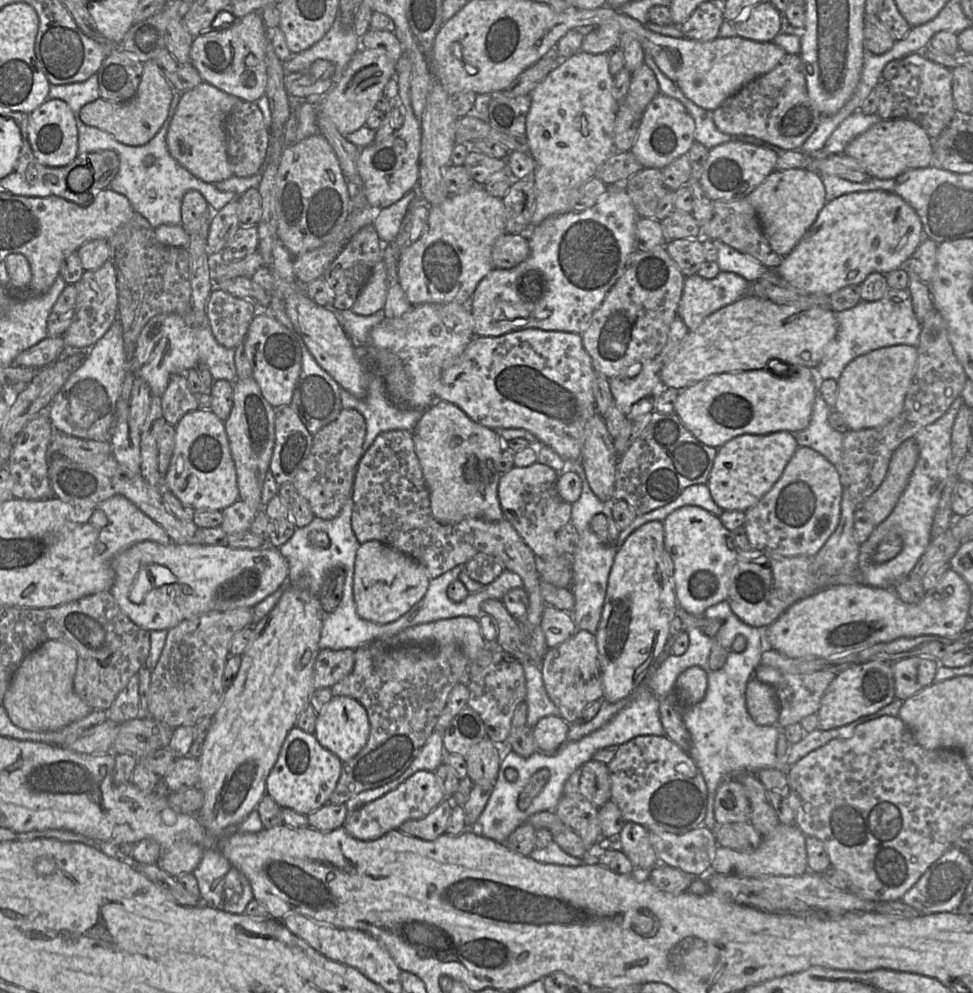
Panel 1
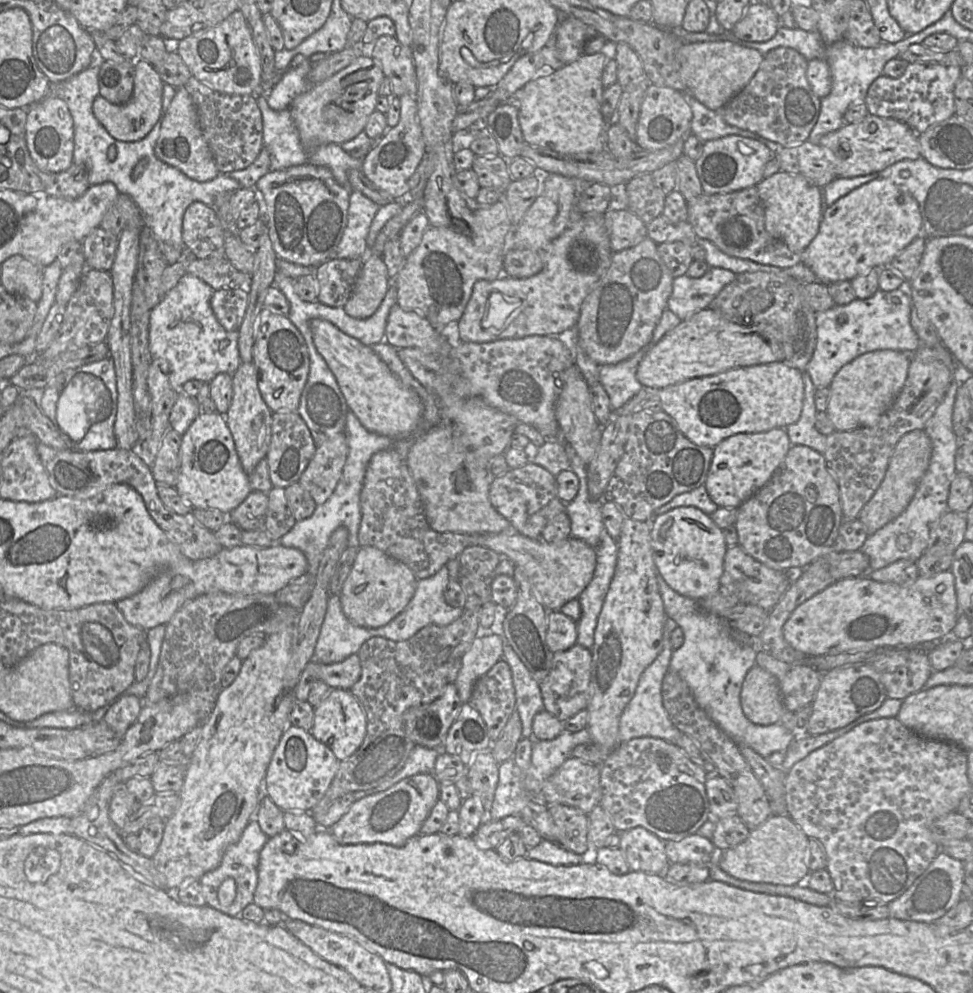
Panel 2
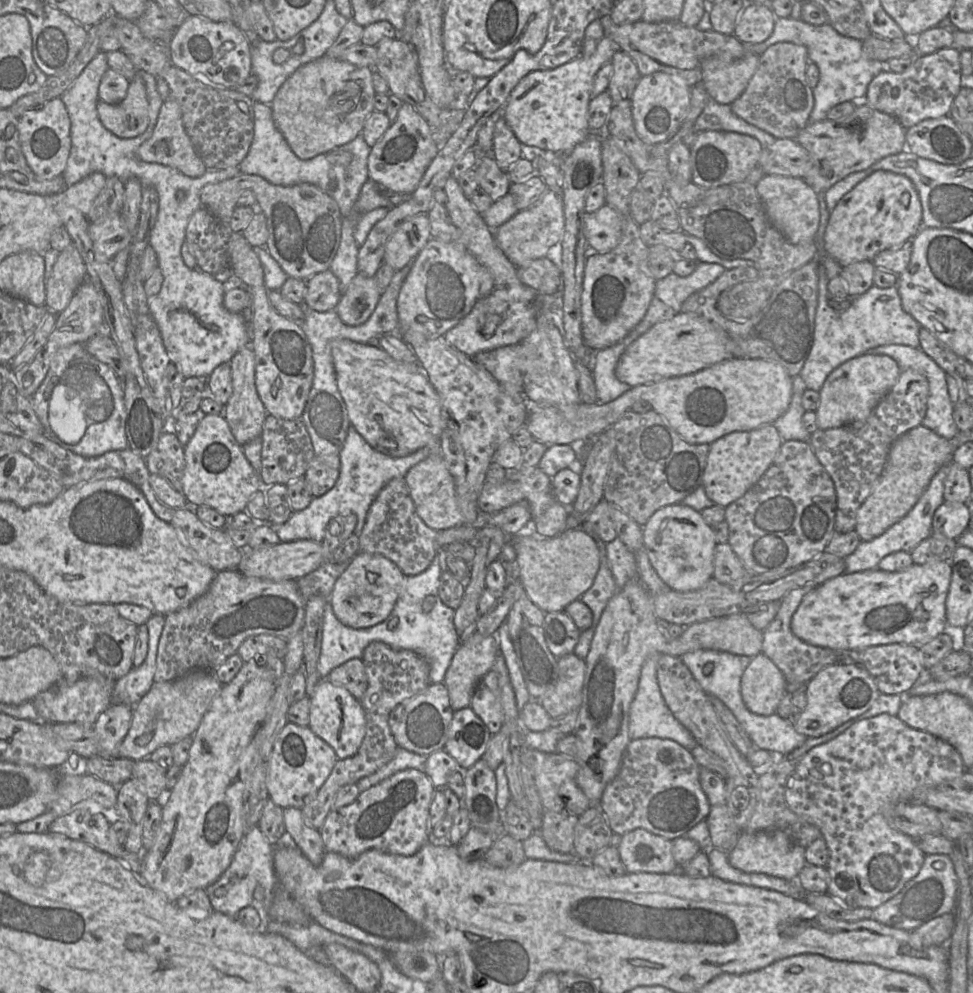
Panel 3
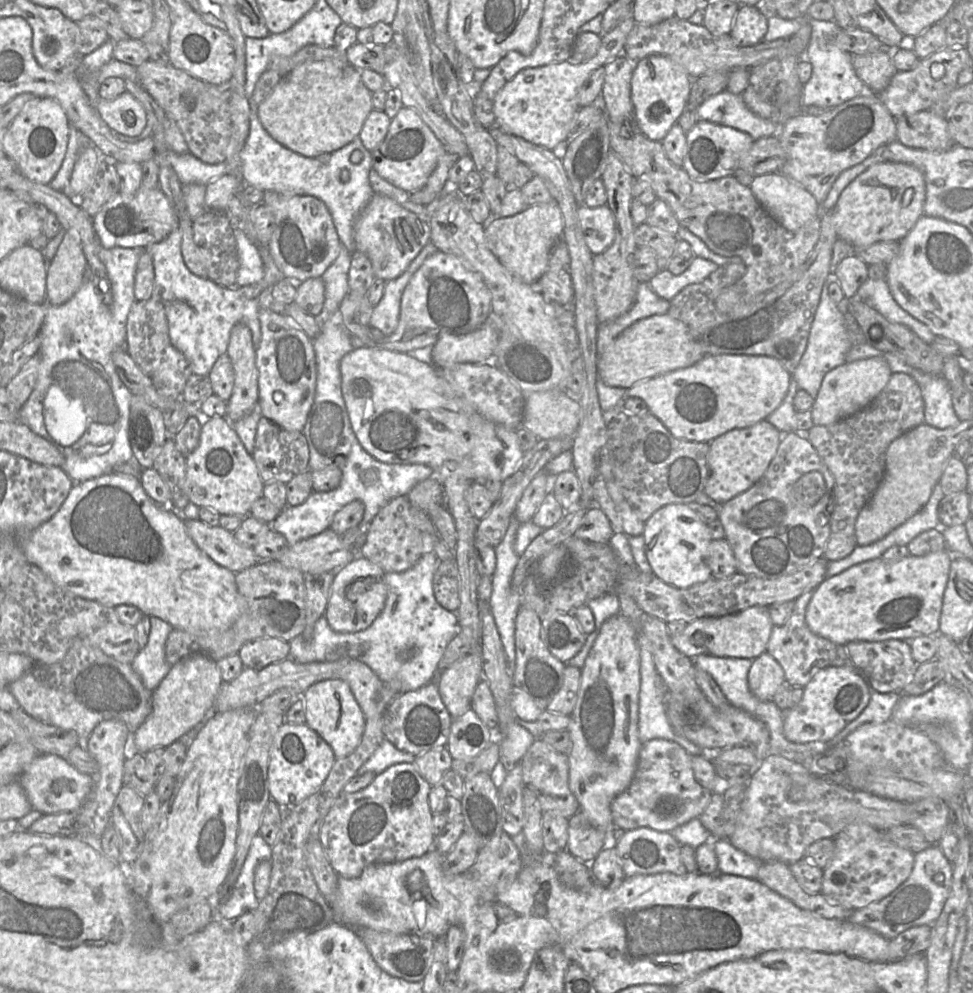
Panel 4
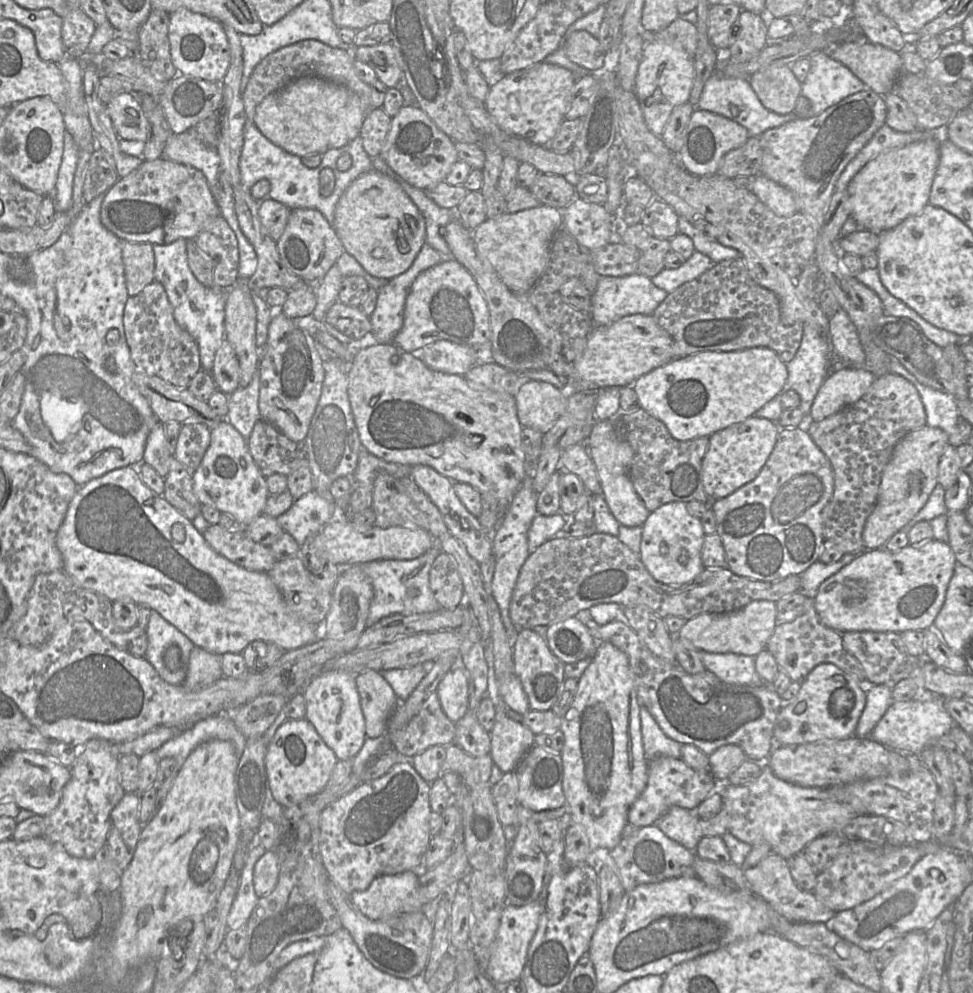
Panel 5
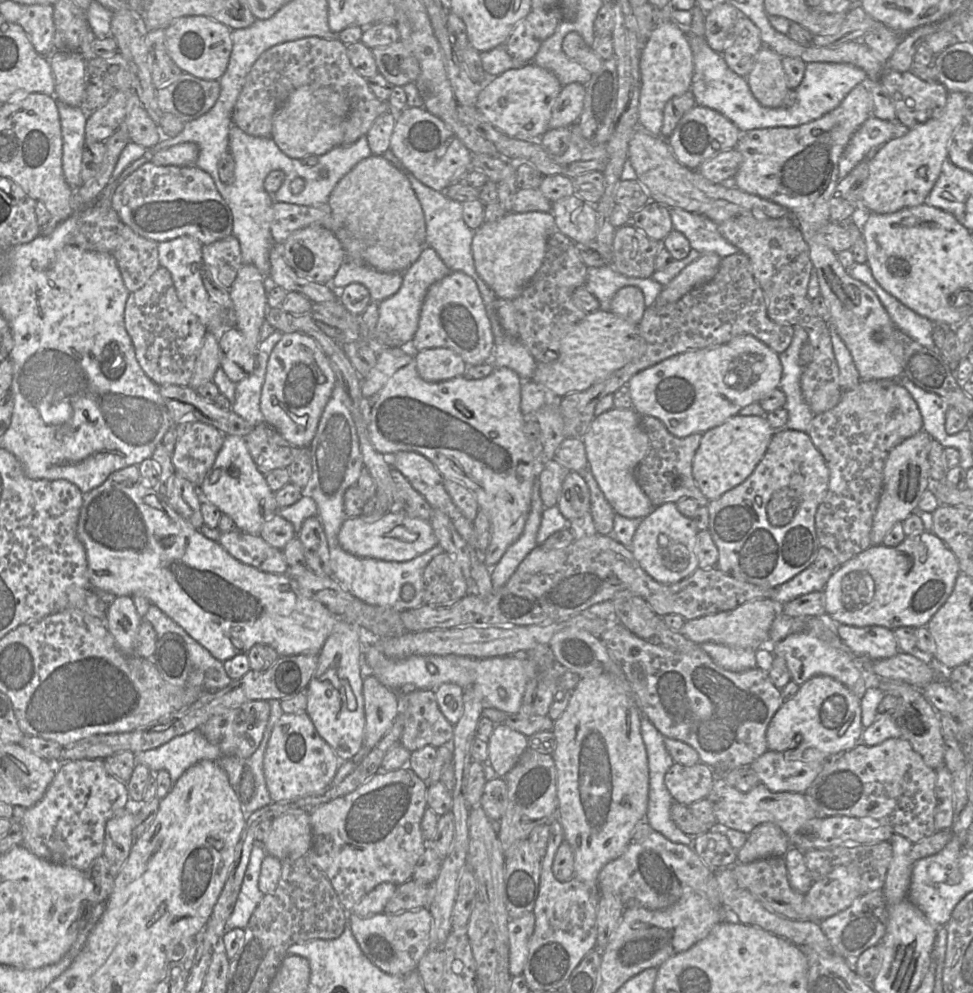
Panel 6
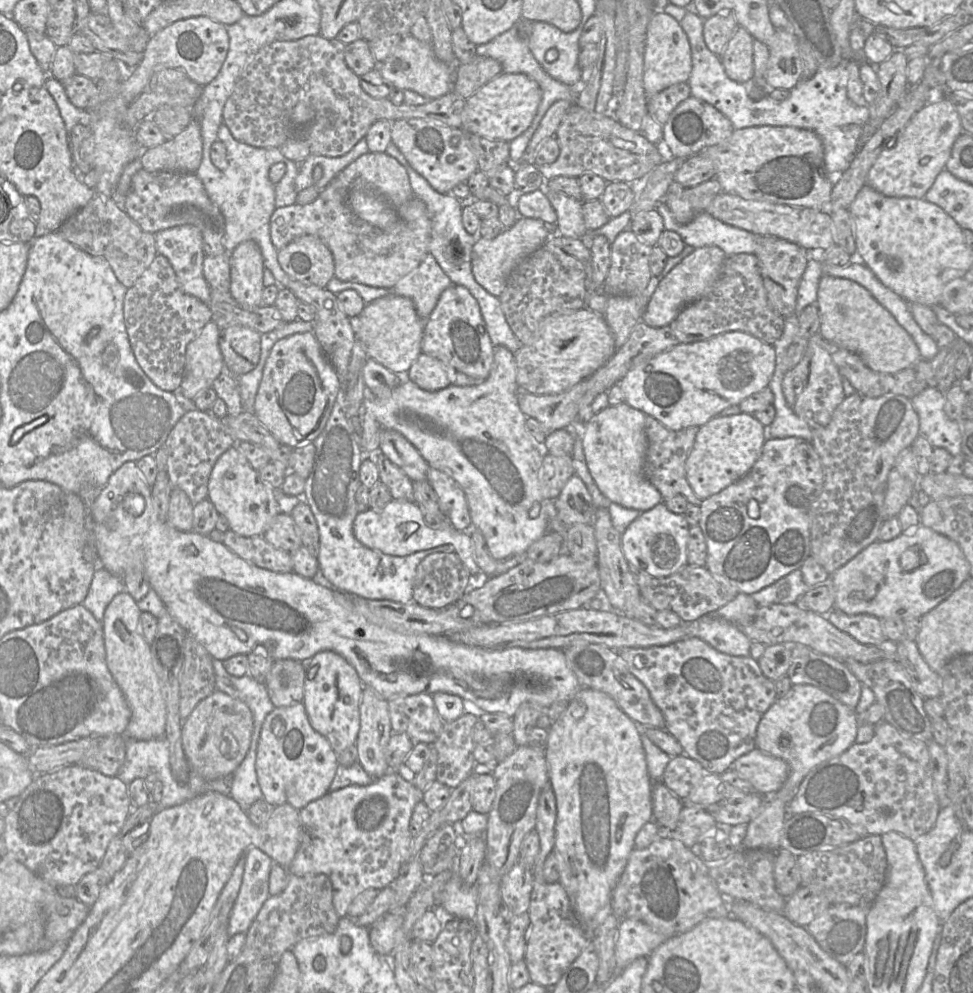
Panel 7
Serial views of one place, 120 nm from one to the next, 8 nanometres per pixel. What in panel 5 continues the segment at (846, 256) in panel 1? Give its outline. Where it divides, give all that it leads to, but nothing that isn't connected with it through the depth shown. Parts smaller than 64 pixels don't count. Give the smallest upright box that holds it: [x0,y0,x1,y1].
[846,138,939,234]

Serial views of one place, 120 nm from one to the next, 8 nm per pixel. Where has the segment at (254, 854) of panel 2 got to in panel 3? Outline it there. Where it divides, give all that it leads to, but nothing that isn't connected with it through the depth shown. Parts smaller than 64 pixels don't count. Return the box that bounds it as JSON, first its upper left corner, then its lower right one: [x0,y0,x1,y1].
[205,826,278,917]

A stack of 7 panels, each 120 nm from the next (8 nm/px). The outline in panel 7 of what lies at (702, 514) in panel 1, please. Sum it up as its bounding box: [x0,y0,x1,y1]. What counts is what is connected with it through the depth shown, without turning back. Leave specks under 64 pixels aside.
[621,502,689,578]

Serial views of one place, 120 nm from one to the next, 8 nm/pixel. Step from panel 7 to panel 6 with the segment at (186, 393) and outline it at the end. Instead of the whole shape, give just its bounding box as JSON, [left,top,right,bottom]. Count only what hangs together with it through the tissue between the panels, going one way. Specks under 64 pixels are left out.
[189,331,220,389]

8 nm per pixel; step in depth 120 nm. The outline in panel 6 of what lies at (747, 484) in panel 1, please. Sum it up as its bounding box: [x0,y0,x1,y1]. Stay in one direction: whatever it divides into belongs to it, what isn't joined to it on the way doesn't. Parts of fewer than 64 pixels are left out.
[692,414,774,500]

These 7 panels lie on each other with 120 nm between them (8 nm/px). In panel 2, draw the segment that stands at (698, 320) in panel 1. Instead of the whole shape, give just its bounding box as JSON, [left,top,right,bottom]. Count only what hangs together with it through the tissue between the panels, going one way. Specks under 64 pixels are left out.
[667,267,735,321]

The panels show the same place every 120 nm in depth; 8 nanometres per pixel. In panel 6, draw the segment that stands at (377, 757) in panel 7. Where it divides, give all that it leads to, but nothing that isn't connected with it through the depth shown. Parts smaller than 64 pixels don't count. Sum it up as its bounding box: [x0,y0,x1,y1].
[363,673,398,749]

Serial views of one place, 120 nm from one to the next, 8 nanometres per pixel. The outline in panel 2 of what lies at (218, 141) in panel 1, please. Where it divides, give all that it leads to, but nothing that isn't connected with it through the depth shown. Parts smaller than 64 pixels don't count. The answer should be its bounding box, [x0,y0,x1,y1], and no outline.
[154,87,220,182]

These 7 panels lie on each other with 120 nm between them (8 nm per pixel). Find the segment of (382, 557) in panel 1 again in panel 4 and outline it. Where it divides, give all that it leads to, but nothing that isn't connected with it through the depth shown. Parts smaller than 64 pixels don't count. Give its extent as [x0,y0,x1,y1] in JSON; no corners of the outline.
[325,557,387,632]

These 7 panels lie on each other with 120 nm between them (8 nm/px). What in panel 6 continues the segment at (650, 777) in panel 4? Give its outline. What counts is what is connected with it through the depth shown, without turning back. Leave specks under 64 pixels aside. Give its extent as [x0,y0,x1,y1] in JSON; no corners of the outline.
[664,761,715,806]

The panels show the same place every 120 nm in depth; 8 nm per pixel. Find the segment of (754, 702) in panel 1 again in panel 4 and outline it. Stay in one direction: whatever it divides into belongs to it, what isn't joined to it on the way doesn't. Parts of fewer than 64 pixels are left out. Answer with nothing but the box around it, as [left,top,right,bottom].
[747,651,785,701]

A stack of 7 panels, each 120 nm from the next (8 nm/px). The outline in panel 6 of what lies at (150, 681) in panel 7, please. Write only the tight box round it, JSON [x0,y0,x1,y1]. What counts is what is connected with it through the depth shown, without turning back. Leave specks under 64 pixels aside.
[107,596,144,656]

